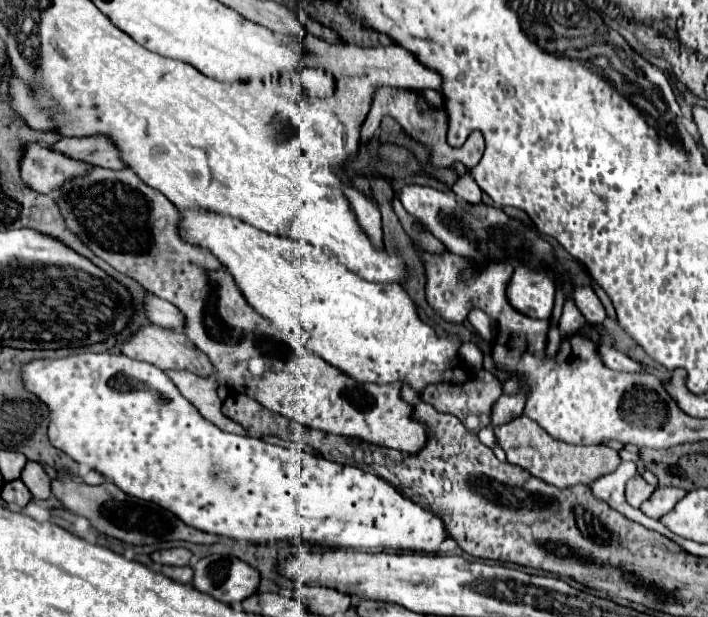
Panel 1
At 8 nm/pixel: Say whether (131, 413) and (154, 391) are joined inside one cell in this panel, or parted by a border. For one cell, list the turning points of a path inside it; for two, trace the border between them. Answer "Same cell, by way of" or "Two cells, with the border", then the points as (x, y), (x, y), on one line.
Same cell, by way of (145, 403)

